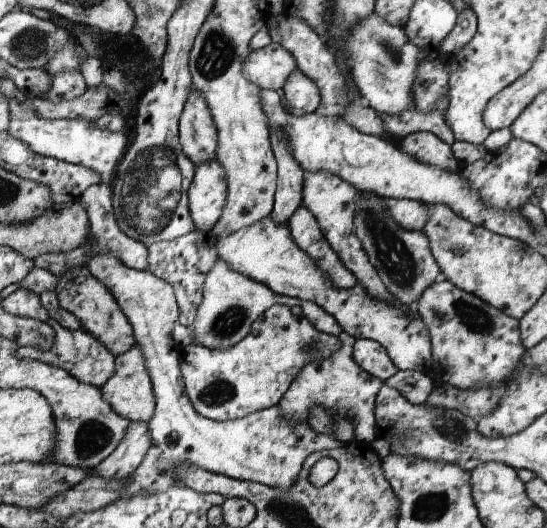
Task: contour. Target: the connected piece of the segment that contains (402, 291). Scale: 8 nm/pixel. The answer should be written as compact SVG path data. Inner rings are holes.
M358 192L354 203L354 226L366 256L378 271L386 290L402 305L414 307L423 292L442 272L422 231L404 230L392 217L383 198L368 192Z

